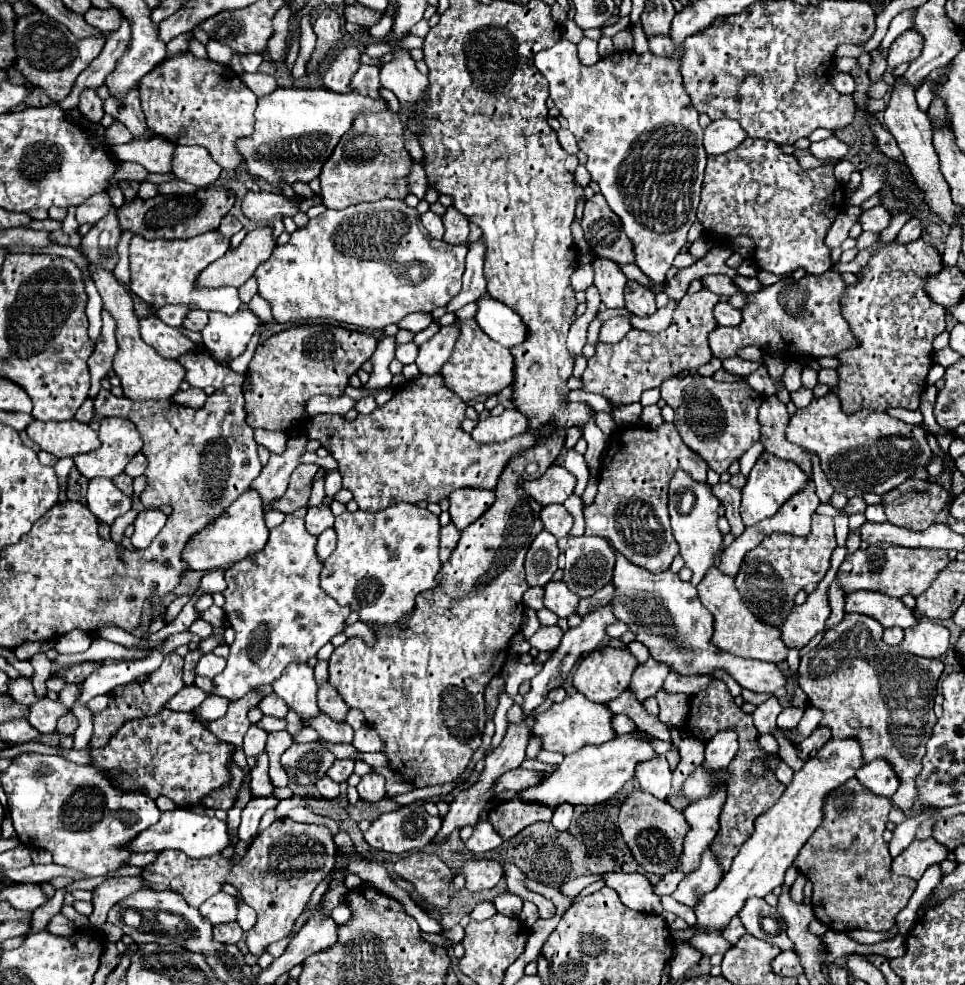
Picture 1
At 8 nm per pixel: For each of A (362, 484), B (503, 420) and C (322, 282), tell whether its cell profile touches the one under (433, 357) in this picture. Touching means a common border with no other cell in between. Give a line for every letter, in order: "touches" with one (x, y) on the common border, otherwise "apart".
A: touches (429, 375)
B: apart
C: apart

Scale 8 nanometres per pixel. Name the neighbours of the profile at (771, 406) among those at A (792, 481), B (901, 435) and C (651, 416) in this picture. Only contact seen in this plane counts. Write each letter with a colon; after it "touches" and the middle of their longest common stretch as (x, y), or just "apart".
A: touches (790, 460)
B: touches (789, 440)
C: apart

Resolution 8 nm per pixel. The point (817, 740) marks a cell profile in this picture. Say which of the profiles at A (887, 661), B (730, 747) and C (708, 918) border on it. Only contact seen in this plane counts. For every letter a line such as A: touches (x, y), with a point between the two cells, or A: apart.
A: touches (827, 727)
B: apart
C: touches (818, 749)

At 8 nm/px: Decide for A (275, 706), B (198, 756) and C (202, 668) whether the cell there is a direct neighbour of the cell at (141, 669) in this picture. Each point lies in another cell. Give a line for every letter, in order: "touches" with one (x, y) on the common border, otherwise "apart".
A: apart
B: apart
C: apart

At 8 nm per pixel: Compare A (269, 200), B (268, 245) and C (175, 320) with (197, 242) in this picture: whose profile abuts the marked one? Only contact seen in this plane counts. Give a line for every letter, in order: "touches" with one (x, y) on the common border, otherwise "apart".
A: apart
B: touches (204, 269)
C: touches (175, 304)

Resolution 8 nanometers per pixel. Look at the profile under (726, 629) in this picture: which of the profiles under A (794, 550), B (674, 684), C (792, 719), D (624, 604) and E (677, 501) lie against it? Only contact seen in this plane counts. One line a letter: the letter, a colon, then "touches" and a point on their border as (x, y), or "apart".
A: touches (750, 609)
B: apart
C: apart
D: touches (716, 645)
E: touches (704, 575)

